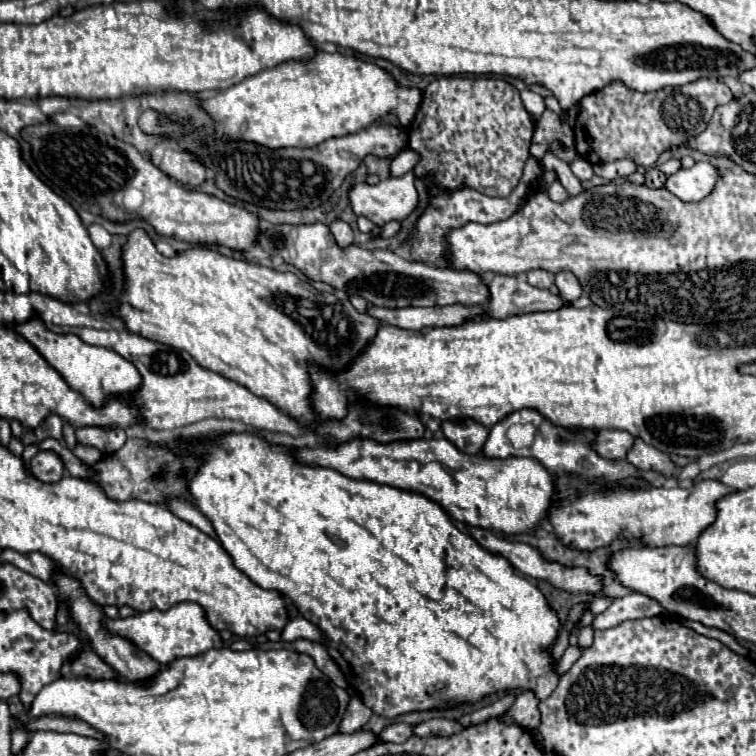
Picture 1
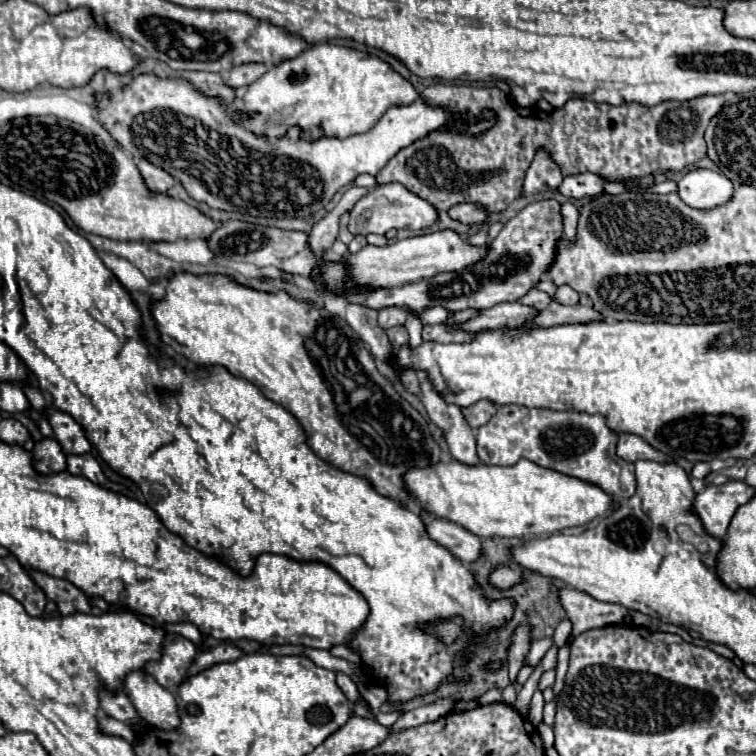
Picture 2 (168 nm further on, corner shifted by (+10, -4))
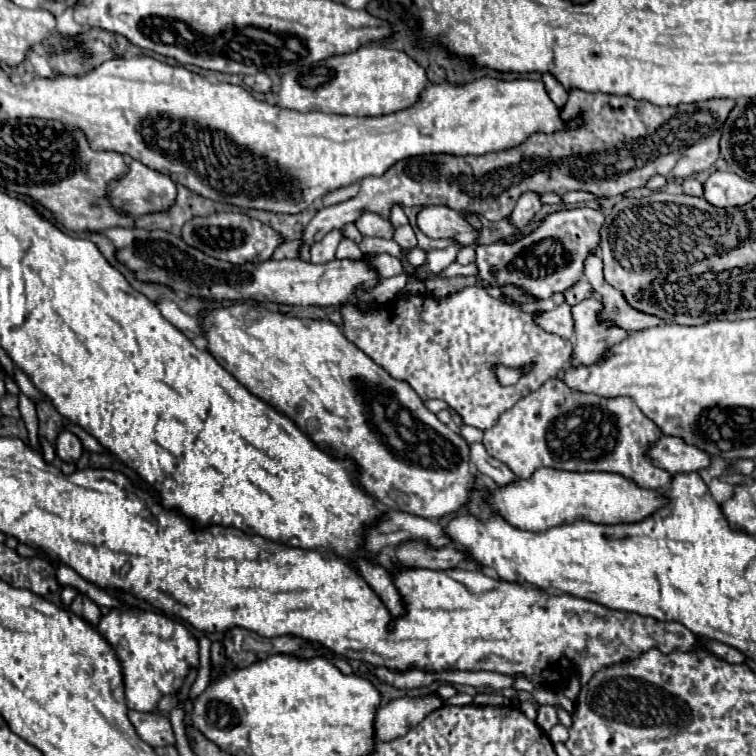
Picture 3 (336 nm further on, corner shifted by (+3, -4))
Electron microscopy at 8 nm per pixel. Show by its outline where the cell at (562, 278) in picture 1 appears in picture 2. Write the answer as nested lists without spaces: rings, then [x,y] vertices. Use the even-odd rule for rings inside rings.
[[[557,287],[557,293],[555,293],[555,301],[561,303],[561,305],[577,305],[579,303],[579,293],[573,291],[571,287]]]

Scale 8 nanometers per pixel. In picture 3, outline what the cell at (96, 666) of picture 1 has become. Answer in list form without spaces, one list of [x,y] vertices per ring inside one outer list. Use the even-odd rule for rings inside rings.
[[[128,711],[128,719],[134,725],[140,739],[144,739],[148,745],[164,747],[164,745],[174,745],[176,743],[170,719],[166,715]]]

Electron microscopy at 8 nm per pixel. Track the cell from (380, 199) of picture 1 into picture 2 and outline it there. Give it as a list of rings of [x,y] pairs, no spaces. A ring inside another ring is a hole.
[[[387,183],[387,185],[377,185],[355,203],[355,207],[349,211],[349,231],[353,235],[367,235],[367,233],[383,235],[389,229],[419,231],[435,223],[435,219],[437,219],[437,211],[433,209],[433,205],[413,195],[407,187],[401,187],[401,183]]]

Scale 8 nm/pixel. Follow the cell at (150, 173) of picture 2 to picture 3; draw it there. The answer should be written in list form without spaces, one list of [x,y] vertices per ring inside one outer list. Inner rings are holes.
[[[132,161],[124,177],[112,179],[112,183],[108,183],[108,199],[112,207],[116,207],[116,211],[124,215],[142,217],[148,213],[160,213],[168,211],[176,203],[176,183],[168,175],[150,169],[140,161]]]

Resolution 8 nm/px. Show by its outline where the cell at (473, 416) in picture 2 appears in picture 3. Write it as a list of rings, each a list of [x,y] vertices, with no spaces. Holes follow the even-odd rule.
[[[478,285],[464,287],[442,299],[428,293],[402,295],[370,309],[346,303],[338,311],[346,339],[372,357],[374,363],[384,367],[394,379],[410,383],[422,401],[444,399],[458,411],[464,425],[478,429],[492,427],[516,401],[556,377],[572,355],[568,339],[544,331],[534,321],[540,311],[526,313],[522,303],[494,299]],[[496,365],[524,367],[526,373],[518,383],[502,387],[494,373]]]

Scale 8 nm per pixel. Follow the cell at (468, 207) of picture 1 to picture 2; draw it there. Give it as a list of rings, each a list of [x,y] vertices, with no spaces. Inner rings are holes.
[[[477,203],[453,205],[447,213],[449,213],[451,219],[461,221],[461,223],[483,223],[489,215],[489,211],[483,205],[477,205]]]

